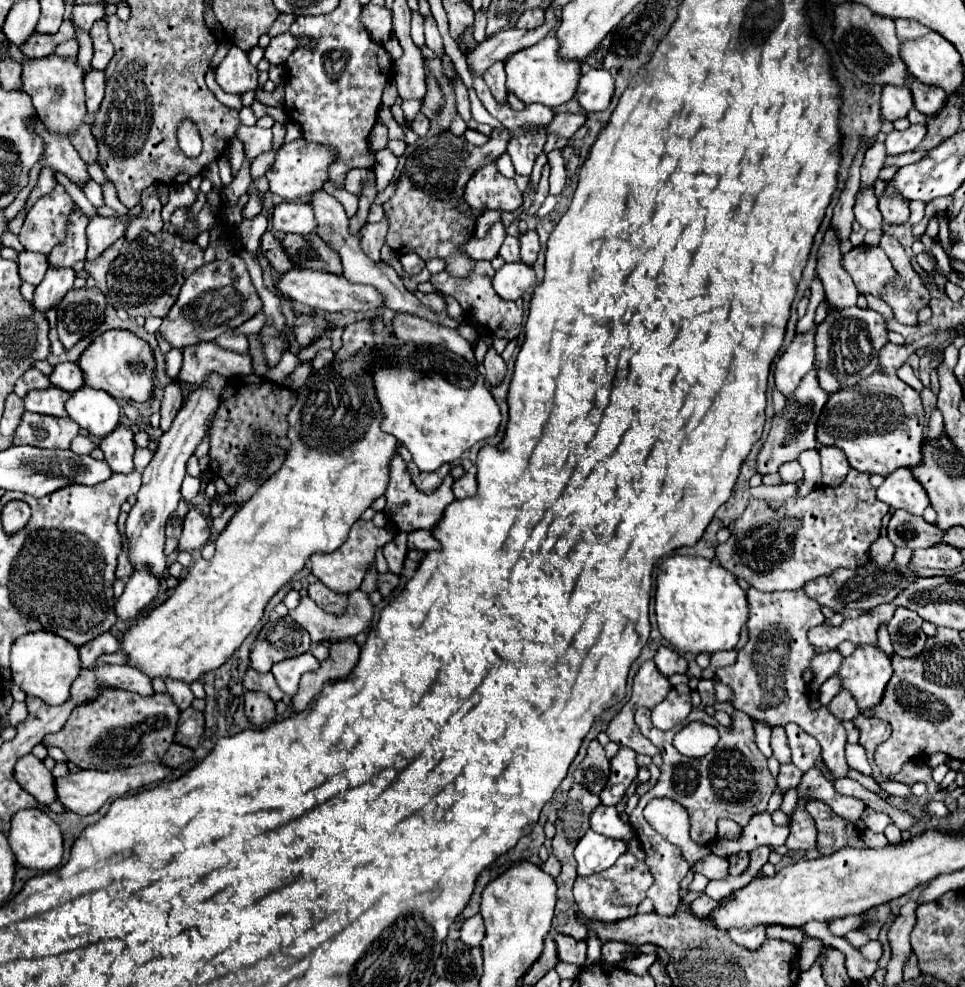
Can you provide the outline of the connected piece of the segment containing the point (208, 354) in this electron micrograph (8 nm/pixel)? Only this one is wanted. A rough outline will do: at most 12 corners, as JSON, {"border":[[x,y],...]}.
{"border":[[215,342],[183,350],[179,380],[201,384],[207,374],[253,374],[251,352]]}

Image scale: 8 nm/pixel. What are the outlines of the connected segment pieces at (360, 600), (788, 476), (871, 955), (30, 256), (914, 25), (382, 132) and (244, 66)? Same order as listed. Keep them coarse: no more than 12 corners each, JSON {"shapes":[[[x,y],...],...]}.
{"shapes":[[[349,594],[335,616],[309,596],[289,616],[313,644],[353,638],[371,622],[369,596]],[[783,464],[779,468],[783,482],[799,482],[803,478],[801,464]],[[871,940],[861,948],[867,960],[879,960],[883,946],[879,940]],[[19,254],[19,276],[37,286],[47,270],[47,256]],[[895,18],[899,40],[915,40],[929,30],[917,20]],[[375,124],[369,136],[373,152],[387,146],[387,128]],[[233,46],[217,66],[217,84],[231,94],[259,88],[259,70]]]}

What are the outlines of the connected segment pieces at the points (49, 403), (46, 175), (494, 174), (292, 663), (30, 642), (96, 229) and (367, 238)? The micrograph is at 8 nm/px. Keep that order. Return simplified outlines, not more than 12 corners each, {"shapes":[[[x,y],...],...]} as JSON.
{"shapes":[[[61,388],[31,390],[25,410],[49,416],[67,416],[71,398]],[[53,168],[41,170],[39,184],[33,188],[33,202],[49,194],[57,184]],[[495,162],[465,188],[465,200],[481,210],[517,210],[523,204],[515,180]],[[311,652],[271,668],[277,686],[295,696],[299,678],[319,668]],[[51,632],[11,646],[13,682],[63,704],[81,672],[77,648]],[[93,216],[87,258],[97,258],[125,234],[123,220]],[[387,220],[365,224],[359,230],[363,252],[379,262],[385,244]]]}

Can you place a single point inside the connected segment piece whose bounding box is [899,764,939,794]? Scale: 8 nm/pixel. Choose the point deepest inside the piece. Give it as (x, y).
(913, 773)

